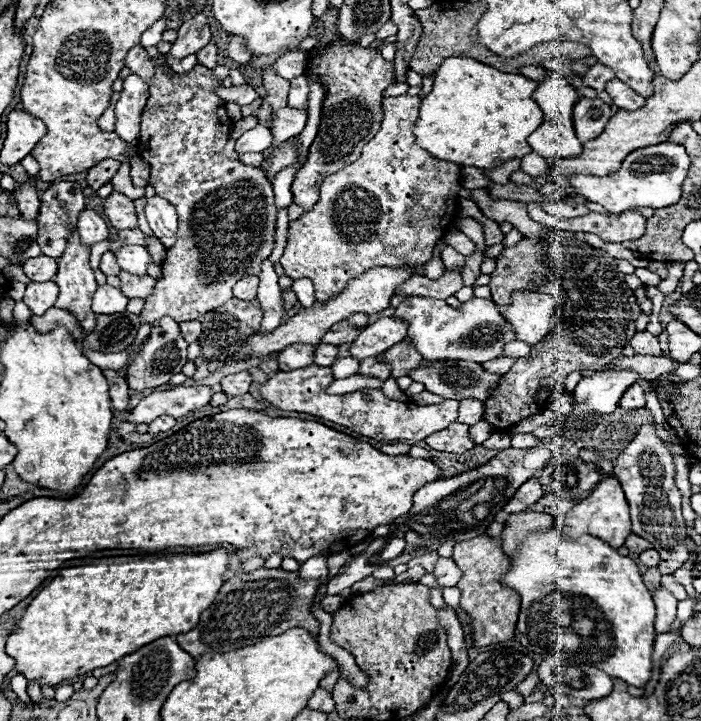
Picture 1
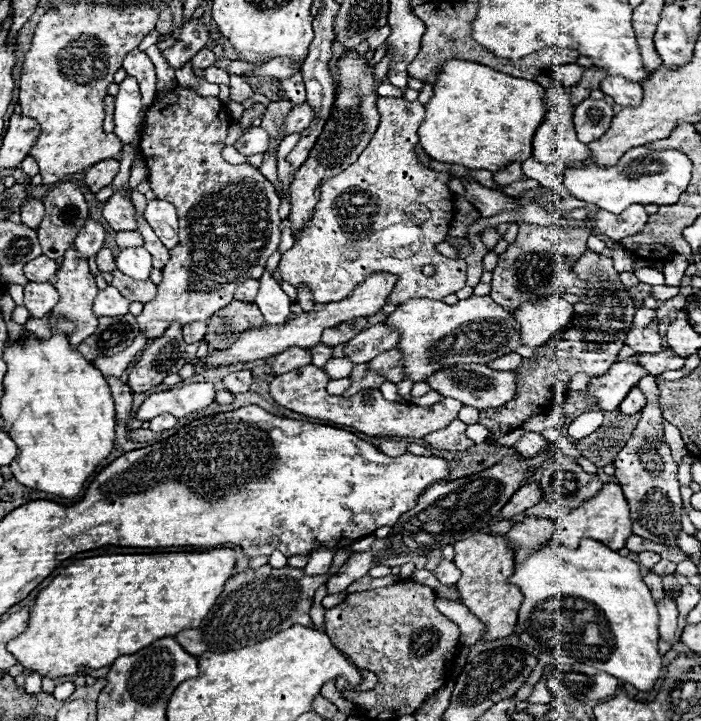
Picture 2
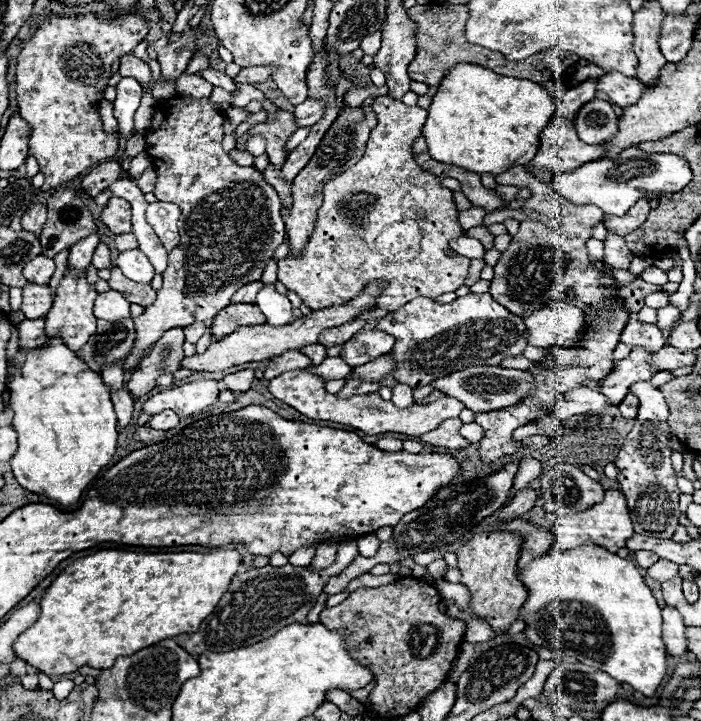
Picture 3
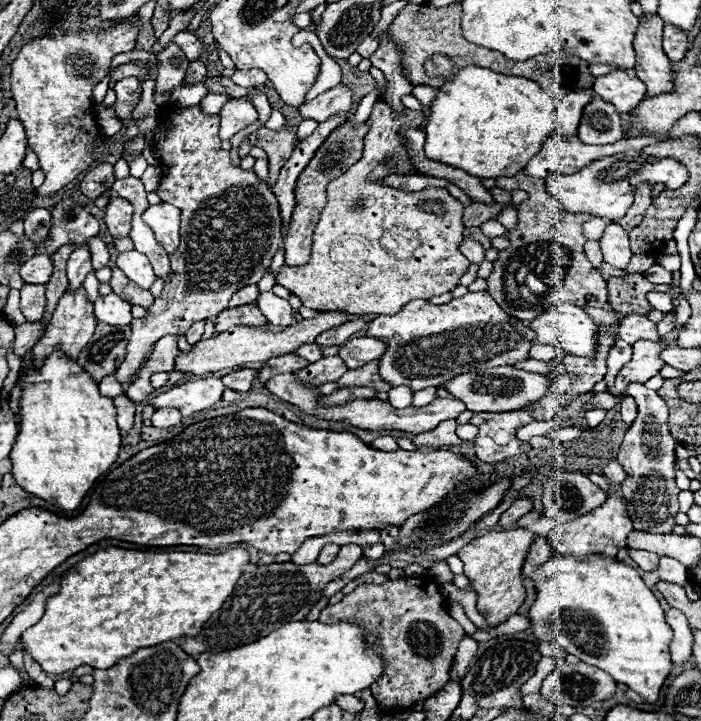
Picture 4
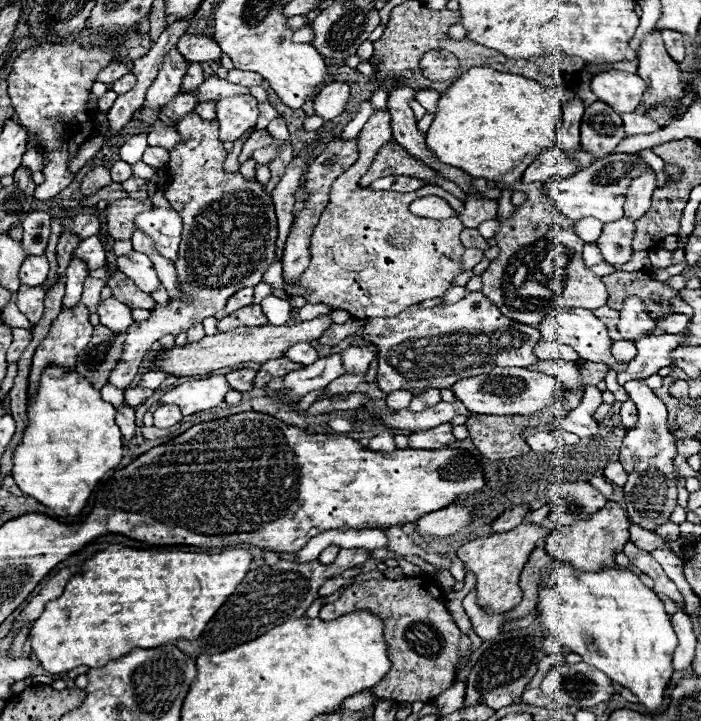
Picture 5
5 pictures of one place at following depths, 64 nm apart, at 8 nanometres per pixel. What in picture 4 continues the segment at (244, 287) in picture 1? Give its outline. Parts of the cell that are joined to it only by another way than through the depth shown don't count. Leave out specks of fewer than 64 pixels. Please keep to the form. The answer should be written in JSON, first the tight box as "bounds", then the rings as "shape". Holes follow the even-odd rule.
{"bounds":[230,284,260,308],"shape":[[[256,284],[246,286],[246,288],[240,288],[240,290],[232,296],[232,300],[230,300],[230,308],[242,306],[242,304],[254,304],[254,302],[258,300],[258,294],[260,294],[260,290],[258,290]]]}

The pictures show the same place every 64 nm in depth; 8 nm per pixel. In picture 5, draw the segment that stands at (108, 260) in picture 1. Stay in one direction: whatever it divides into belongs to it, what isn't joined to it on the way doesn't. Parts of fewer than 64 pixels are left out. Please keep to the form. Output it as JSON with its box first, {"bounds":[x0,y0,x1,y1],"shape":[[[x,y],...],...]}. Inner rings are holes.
{"bounds":[74,236,106,270],"shape":[[[90,236],[86,240],[82,240],[74,252],[76,256],[80,256],[90,270],[98,270],[106,264],[106,250],[104,244],[98,236]]]}

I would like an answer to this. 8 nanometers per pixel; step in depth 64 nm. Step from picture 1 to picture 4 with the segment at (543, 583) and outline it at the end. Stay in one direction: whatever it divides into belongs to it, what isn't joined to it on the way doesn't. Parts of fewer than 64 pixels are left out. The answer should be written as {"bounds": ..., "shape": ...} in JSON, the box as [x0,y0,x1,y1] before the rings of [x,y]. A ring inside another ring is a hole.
{"bounds":[528,554,672,704],"shape":[[[554,554],[550,560],[540,564],[536,572],[532,572],[532,582],[536,588],[536,598],[532,608],[528,610],[528,618],[532,624],[532,634],[540,642],[552,642],[560,646],[566,654],[574,654],[582,662],[608,672],[616,682],[628,684],[630,690],[638,692],[650,704],[658,700],[660,688],[668,678],[672,666],[668,650],[672,630],[664,620],[664,610],[660,608],[660,602],[642,582],[636,568],[600,554],[586,556],[584,560],[578,560],[576,556]]]}

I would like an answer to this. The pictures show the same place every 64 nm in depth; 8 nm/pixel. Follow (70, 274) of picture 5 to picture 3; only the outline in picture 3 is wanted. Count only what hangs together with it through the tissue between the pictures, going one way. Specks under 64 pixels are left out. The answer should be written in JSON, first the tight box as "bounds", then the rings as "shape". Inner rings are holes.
{"bounds":[68,230,100,270],"shape":[[[94,230],[94,232],[88,234],[86,238],[82,238],[78,244],[74,244],[74,246],[70,248],[70,258],[68,258],[70,268],[88,270],[90,260],[92,260],[92,252],[96,250],[96,244],[100,244],[100,234],[98,234],[98,230]]]}

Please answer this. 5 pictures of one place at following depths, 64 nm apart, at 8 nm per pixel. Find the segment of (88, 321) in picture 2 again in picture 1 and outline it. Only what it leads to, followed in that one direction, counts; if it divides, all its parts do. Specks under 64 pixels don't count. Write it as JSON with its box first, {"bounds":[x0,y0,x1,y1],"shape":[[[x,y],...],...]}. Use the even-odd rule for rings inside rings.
{"bounds":[54,230,96,334],"shape":[[[72,230],[70,238],[68,238],[68,246],[66,246],[66,250],[64,250],[64,254],[60,256],[60,262],[58,262],[58,274],[54,276],[54,282],[60,288],[60,296],[58,296],[54,306],[62,308],[62,310],[70,310],[80,320],[80,324],[84,328],[84,334],[90,334],[92,328],[96,326],[96,314],[90,308],[92,294],[96,290],[96,282],[94,282],[94,272],[90,268],[88,258],[90,258],[90,248],[84,248],[84,244],[80,244],[78,230]]]}

